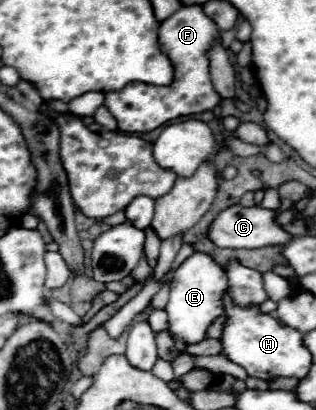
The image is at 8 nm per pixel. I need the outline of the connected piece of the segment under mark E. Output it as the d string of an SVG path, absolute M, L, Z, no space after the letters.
M193 253L189 259L185 259L173 273L173 279L169 281L171 295L169 303L165 307L169 315L169 331L171 335L181 337L185 343L199 343L205 339L205 331L211 325L213 319L223 315L221 307L221 295L227 289L227 273L221 269L211 255L207 253Z

